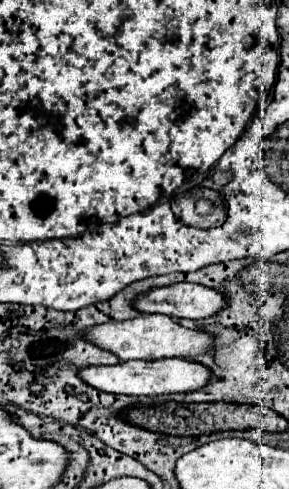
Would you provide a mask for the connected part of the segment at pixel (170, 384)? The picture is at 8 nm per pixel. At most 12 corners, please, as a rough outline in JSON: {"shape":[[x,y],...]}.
{"shape":[[184,358],[78,370],[110,394],[158,396],[200,390],[210,370]]}

